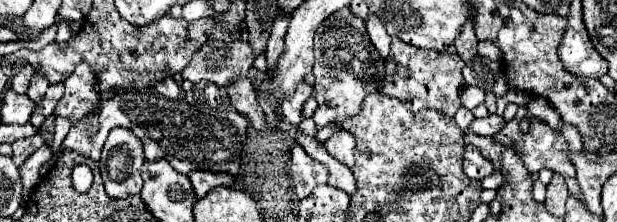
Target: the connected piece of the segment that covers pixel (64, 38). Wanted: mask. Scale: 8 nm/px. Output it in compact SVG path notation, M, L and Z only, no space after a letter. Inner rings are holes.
M59 21L57 24L58 31L56 36L56 42L59 44L61 49L64 49L66 42L73 36L73 32L70 29L70 21Z

